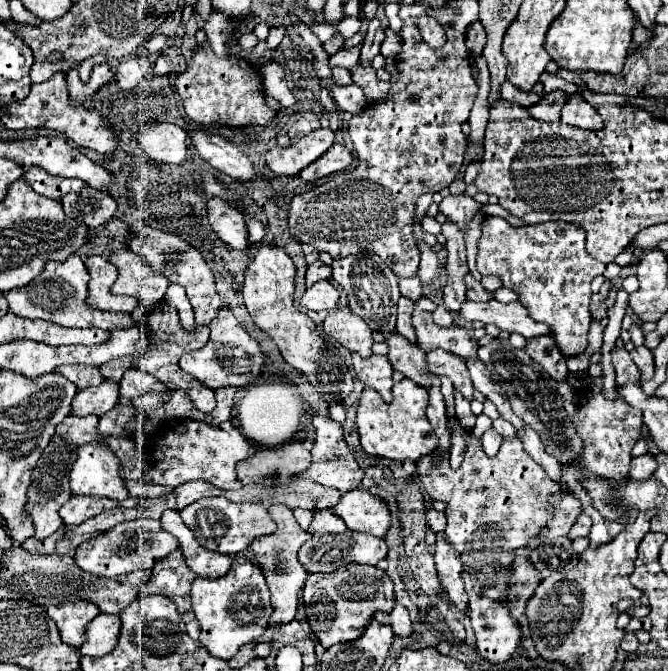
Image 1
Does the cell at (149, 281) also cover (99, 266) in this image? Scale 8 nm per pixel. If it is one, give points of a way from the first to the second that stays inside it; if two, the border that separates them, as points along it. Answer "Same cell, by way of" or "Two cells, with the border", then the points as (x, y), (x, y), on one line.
Two cells, with the border (108, 256), (110, 261), (118, 268), (118, 278), (114, 285), (112, 285), (111, 292), (114, 295), (135, 297), (139, 300), (139, 306)

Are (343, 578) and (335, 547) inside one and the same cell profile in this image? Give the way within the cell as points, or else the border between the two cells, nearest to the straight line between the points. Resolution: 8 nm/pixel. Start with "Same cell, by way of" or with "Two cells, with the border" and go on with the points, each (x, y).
Two cells, with the border (309, 574), (333, 573), (334, 571), (340, 569)

